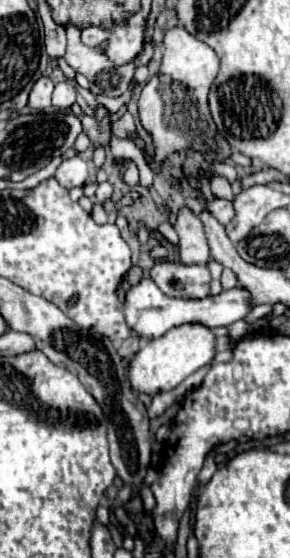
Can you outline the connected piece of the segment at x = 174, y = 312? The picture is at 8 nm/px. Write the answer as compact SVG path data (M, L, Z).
M141 279L139 285L131 287L125 303L125 321L131 329L135 329L139 335L155 339L167 333L171 327L183 325L183 323L201 323L207 327L221 327L221 325L231 325L239 319L245 319L251 311L251 293L243 287L233 287L227 291L221 291L219 295L209 295L203 299L171 299L167 297L151 279Z

